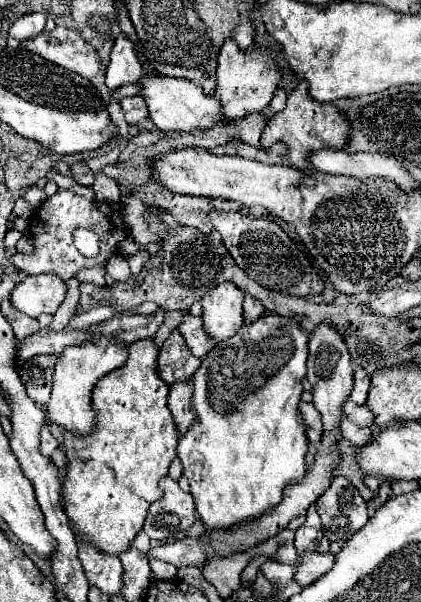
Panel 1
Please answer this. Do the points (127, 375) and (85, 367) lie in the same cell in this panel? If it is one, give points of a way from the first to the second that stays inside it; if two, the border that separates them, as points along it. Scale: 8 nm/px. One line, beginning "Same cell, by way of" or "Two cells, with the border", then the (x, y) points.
Two cells, with the border (95, 425), (96, 415), (92, 408), (93, 389), (101, 377), (122, 367), (126, 363), (128, 359), (127, 346)

